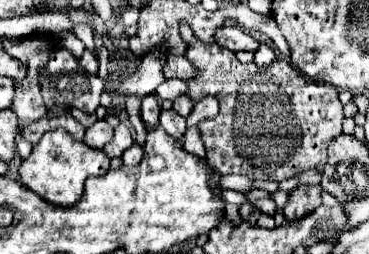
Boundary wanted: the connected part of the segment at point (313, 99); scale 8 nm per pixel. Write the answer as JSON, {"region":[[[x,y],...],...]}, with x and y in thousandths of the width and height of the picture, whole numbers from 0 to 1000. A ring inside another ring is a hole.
{"region":[[[493,98],[488,138],[504,169],[504,232],[531,264],[531,303],[504,319],[504,382],[537,406],[547,382],[575,374],[596,406],[596,445],[580,469],[537,484],[542,547],[558,579],[558,626],[585,681],[596,689],[650,681],[678,705],[775,713],[840,665],[856,673],[878,665],[883,579],[916,524],[927,524],[927,469],[932,469],[927,406],[905,343],[883,343],[818,303],[818,287],[786,264],[786,248],[759,232],[748,232],[726,264],[699,264],[688,240],[650,248],[634,201],[607,193],[585,169],[553,169],[531,154],[512,102]],[[645,319],[705,319],[705,366],[650,366]]]}

